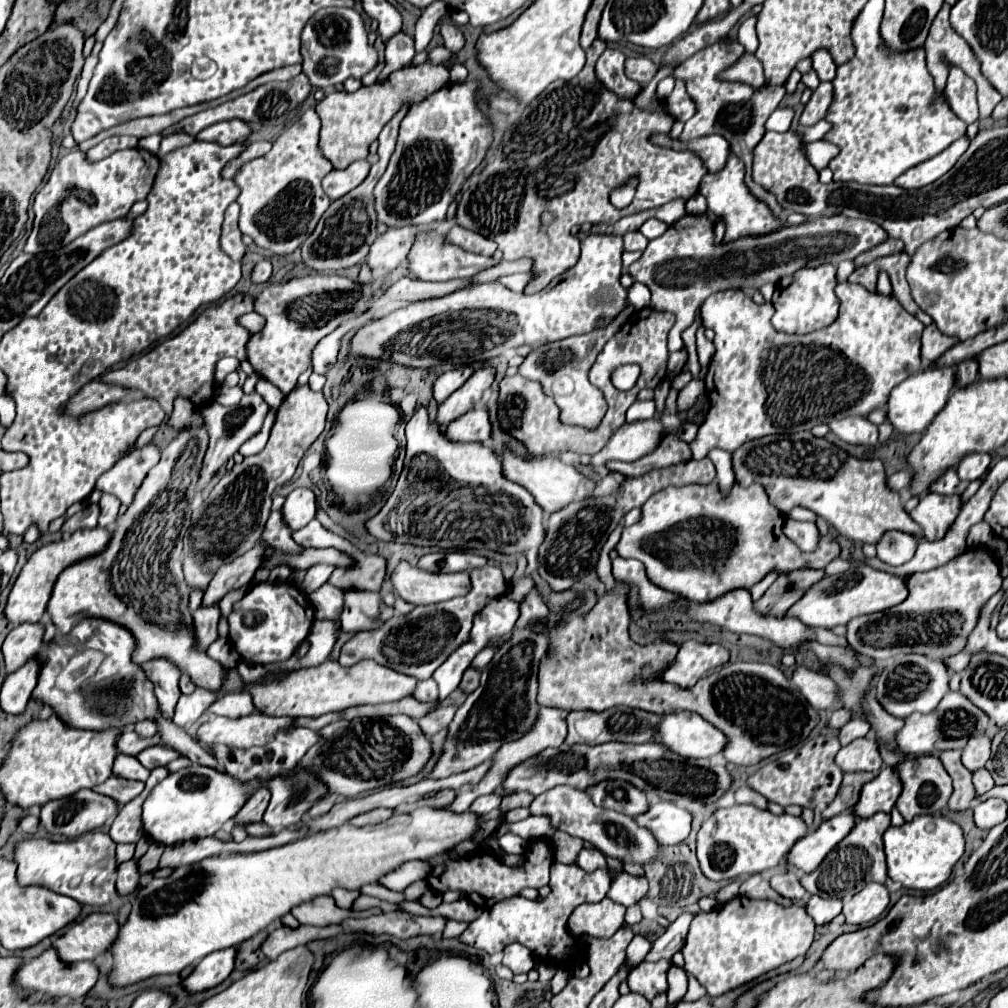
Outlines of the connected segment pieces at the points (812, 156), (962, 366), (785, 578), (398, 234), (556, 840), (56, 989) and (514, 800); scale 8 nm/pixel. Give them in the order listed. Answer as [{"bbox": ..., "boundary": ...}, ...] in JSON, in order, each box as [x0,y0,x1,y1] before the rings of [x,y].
[{"bbox":[804,142,838,170],"boundary":[[[812,142],[804,146],[808,160],[814,164],[816,170],[822,170],[830,164],[830,158],[838,156],[838,146],[834,146],[832,142]]]},{"bbox":[956,358,978,386],"boundary":[[[966,358],[956,368],[958,368],[958,374],[956,374],[958,386],[966,386],[978,378],[978,360],[976,358]]]},{"bbox":[754,570,824,616],"boundary":[[[796,570],[780,574],[776,582],[764,592],[764,596],[754,602],[754,608],[762,614],[784,616],[786,610],[798,602],[798,598],[802,598],[804,590],[810,590],[810,586],[820,582],[824,576],[824,570]]]},{"bbox":[366,226,420,274],"boundary":[[[400,226],[388,228],[384,234],[380,234],[370,246],[370,254],[366,258],[370,268],[384,274],[392,272],[402,260],[406,260],[418,230],[420,226]]]},{"bbox":[550,832,582,864],"boundary":[[[554,832],[554,836],[550,836],[550,844],[554,848],[554,862],[560,864],[576,864],[576,856],[582,850],[582,840],[574,838],[574,836],[566,836],[564,832]]]},{"bbox":[16,948,100,1000],"boundary":[[[54,948],[42,952],[38,958],[30,960],[30,962],[22,964],[20,970],[16,972],[16,980],[20,982],[20,986],[24,990],[44,992],[44,994],[50,994],[52,998],[70,996],[74,1000],[86,998],[86,994],[94,988],[98,976],[100,976],[100,970],[98,970],[98,966],[94,962],[76,962],[74,966],[66,966],[66,962],[62,962],[58,958],[58,954],[54,954]]]},{"bbox":[500,791,534,812],"boundary":[[[526,791],[516,792],[502,799],[500,809],[504,812],[517,807],[529,807],[533,799],[534,797]]]}]

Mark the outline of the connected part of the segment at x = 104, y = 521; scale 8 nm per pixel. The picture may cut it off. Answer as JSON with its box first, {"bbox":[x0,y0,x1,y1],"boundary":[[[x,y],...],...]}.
{"bbox":[98,494,120,528],"boundary":[[[104,494],[102,500],[100,500],[100,518],[98,518],[98,526],[110,528],[110,526],[116,522],[118,508],[120,508],[118,498],[114,498],[114,496],[110,496],[110,494]]]}

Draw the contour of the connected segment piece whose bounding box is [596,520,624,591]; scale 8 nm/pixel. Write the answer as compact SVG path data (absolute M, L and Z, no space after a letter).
M622 520L617 528L615 528L615 530L610 533L610 536L608 536L606 544L604 544L600 551L598 562L596 562L596 573L600 581L604 583L607 591L612 590L617 584L617 581L612 576L612 565L609 553L619 542L623 529L624 521Z

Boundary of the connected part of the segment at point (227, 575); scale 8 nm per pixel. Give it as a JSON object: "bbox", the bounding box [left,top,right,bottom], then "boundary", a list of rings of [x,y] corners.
{"bbox":[202,544,268,606],"boundary":[[[258,544],[250,552],[246,552],[242,558],[236,558],[234,562],[222,566],[216,572],[216,576],[212,578],[210,586],[206,588],[202,606],[212,606],[216,602],[220,602],[230,590],[250,584],[254,578],[254,572],[262,566],[266,556],[268,556],[266,544]]]}

